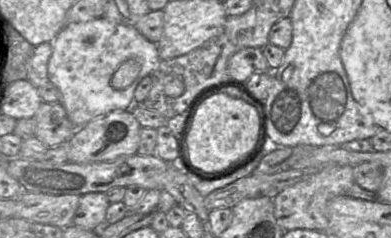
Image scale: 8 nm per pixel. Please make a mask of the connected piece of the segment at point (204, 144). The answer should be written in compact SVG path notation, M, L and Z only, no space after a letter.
M224 94L213 95L198 108L186 140L190 163L207 173L222 173L244 162L255 151L259 134L256 110Z

